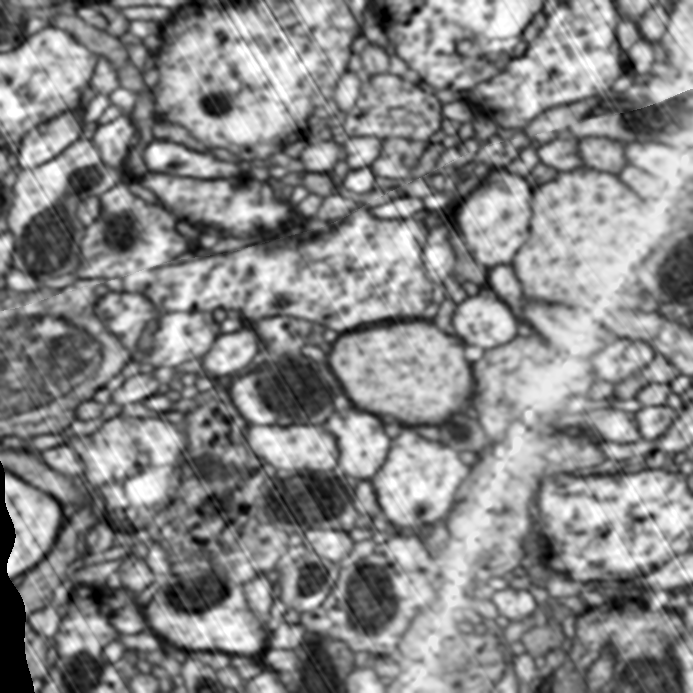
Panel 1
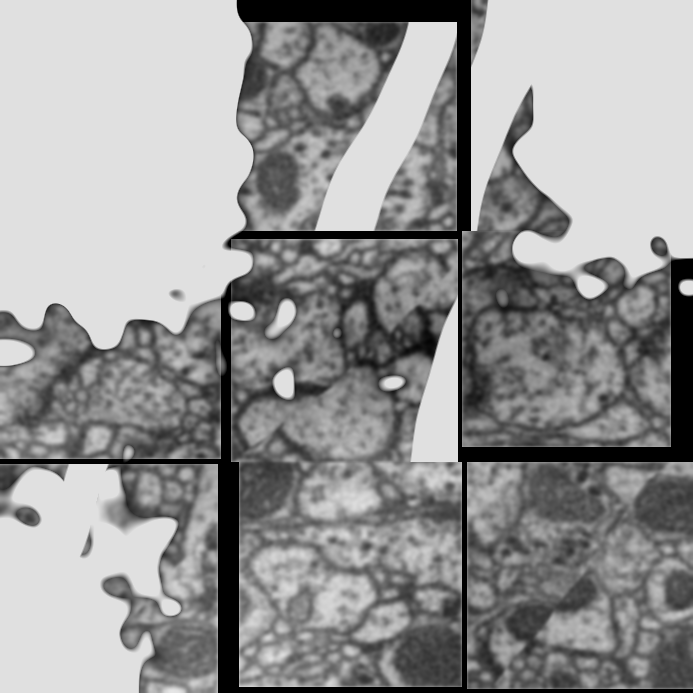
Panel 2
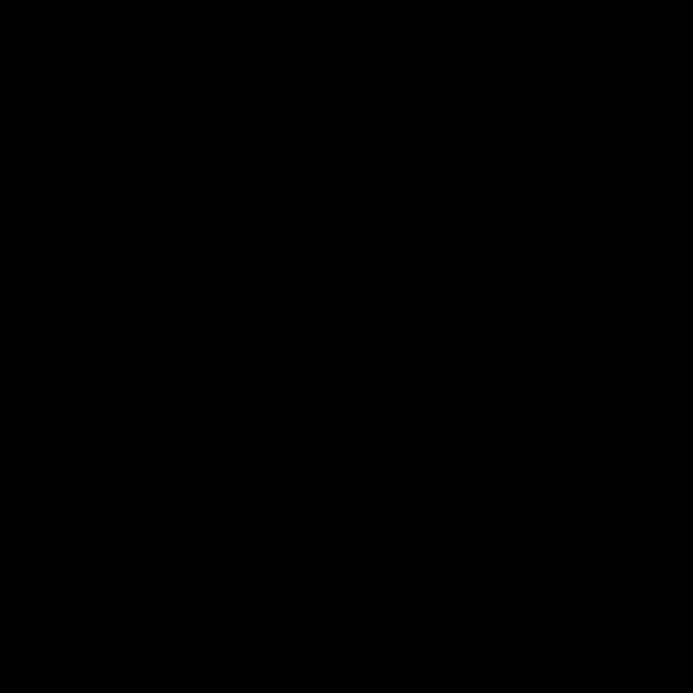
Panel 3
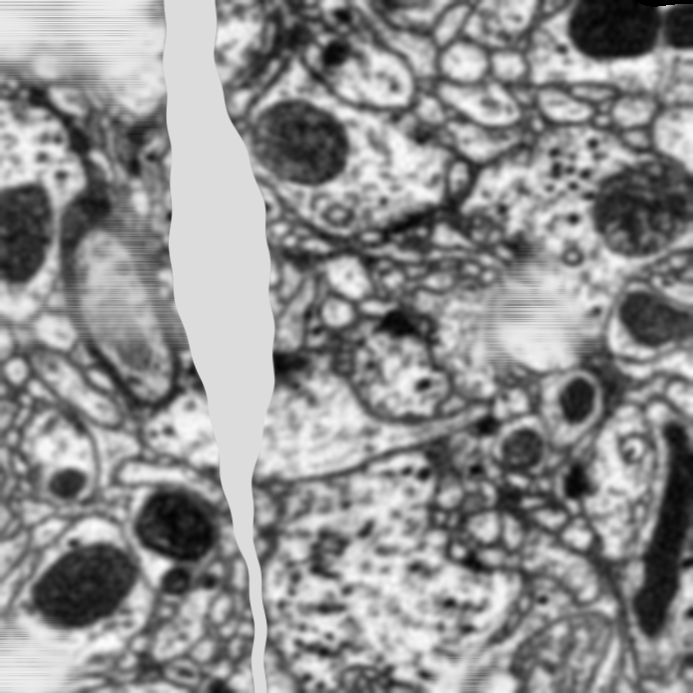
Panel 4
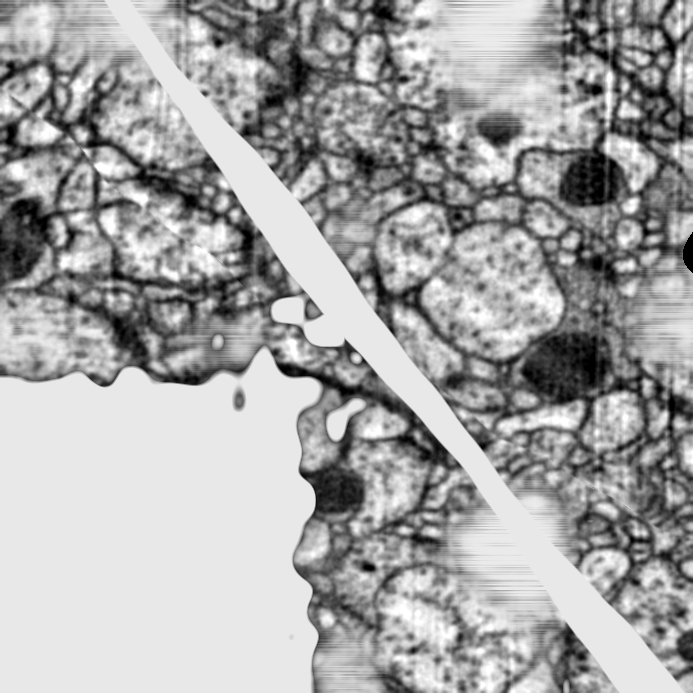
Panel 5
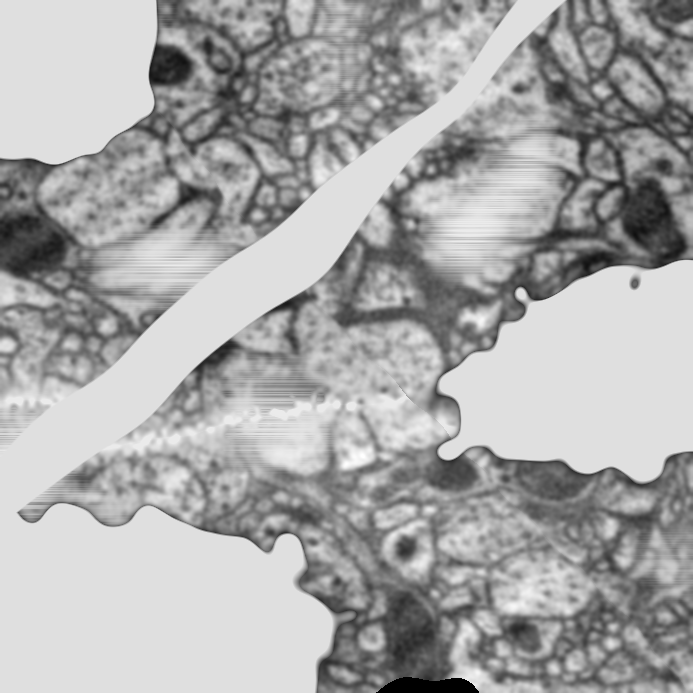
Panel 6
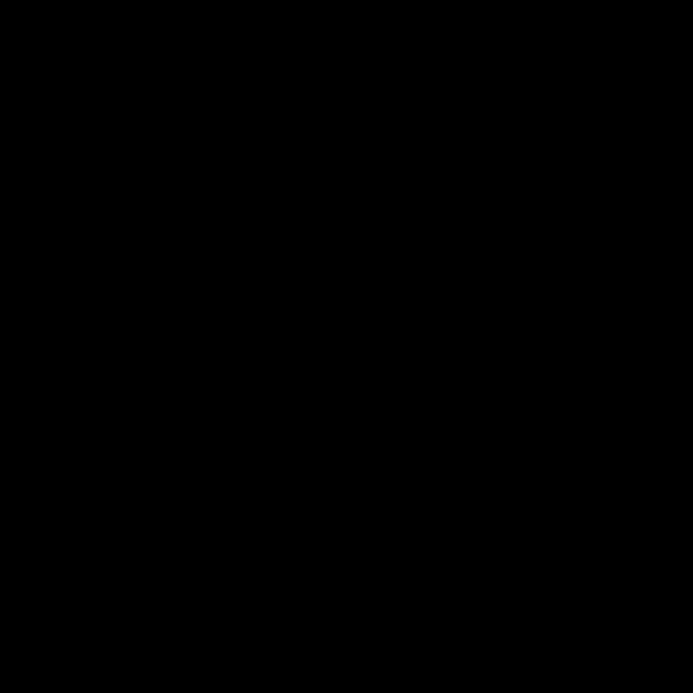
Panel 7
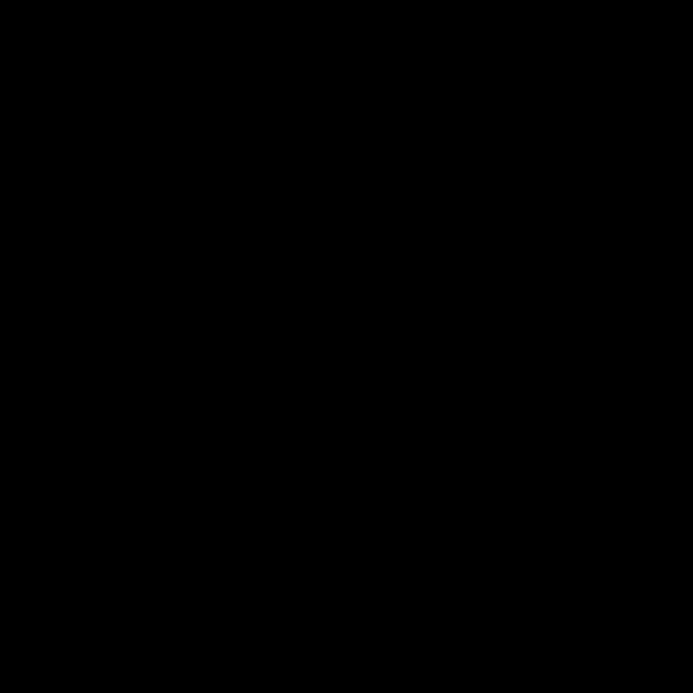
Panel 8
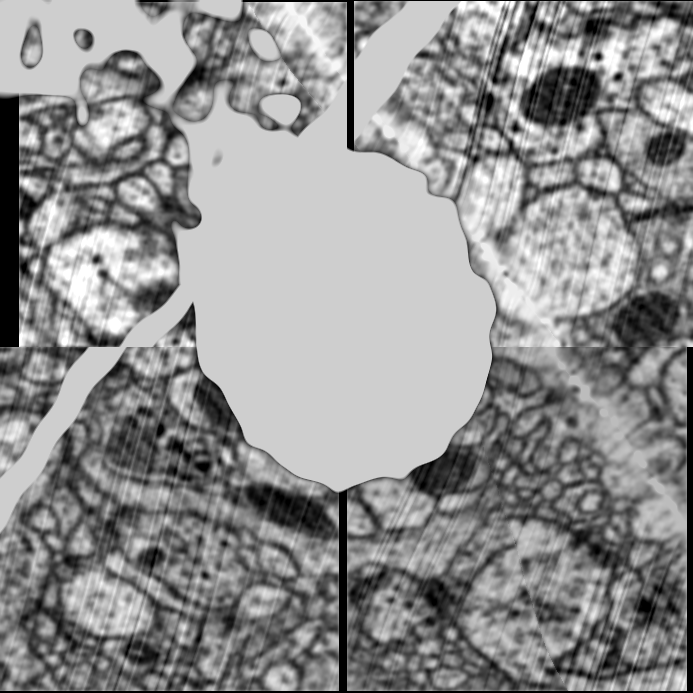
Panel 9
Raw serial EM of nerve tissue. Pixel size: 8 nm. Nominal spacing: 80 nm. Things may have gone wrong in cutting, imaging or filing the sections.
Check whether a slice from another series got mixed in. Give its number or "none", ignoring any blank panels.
4

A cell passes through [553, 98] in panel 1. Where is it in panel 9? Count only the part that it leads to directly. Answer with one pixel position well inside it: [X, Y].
[547, 108]

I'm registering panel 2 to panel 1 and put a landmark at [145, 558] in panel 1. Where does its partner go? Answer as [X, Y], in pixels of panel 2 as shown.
[494, 583]

